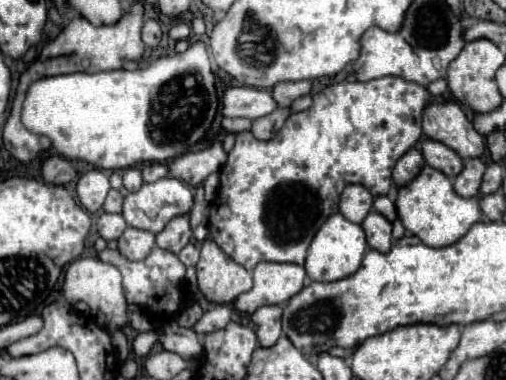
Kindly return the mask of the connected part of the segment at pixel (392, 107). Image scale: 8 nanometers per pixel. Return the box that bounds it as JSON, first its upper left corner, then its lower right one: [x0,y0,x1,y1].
[208,76,434,272]

